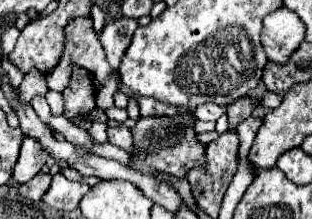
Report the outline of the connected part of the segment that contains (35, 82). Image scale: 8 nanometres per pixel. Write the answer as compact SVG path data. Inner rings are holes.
M32 69L30 73L24 75L24 79L22 79L22 83L20 83L18 89L20 89L20 103L28 103L30 105L30 101L36 95L46 95L48 93L46 77L40 71Z

